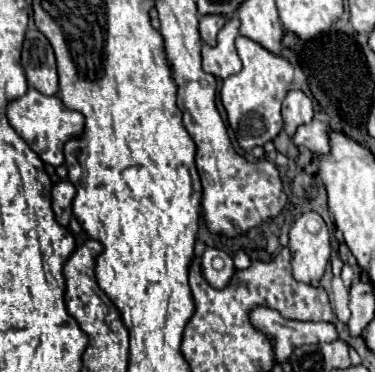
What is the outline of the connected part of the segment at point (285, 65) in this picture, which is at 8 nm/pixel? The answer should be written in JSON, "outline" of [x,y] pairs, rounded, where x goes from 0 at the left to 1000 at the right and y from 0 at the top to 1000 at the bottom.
{"outline":[[[656,97],[629,102],[629,129],[651,177],[635,199],[608,204],[597,215],[587,258],[608,306],[608,328],[629,360],[629,376],[661,409],[677,392],[704,392],[709,382],[731,376],[752,349],[747,285],[752,285],[757,253],[784,237],[789,177],[773,161],[699,129],[688,113]]]}

